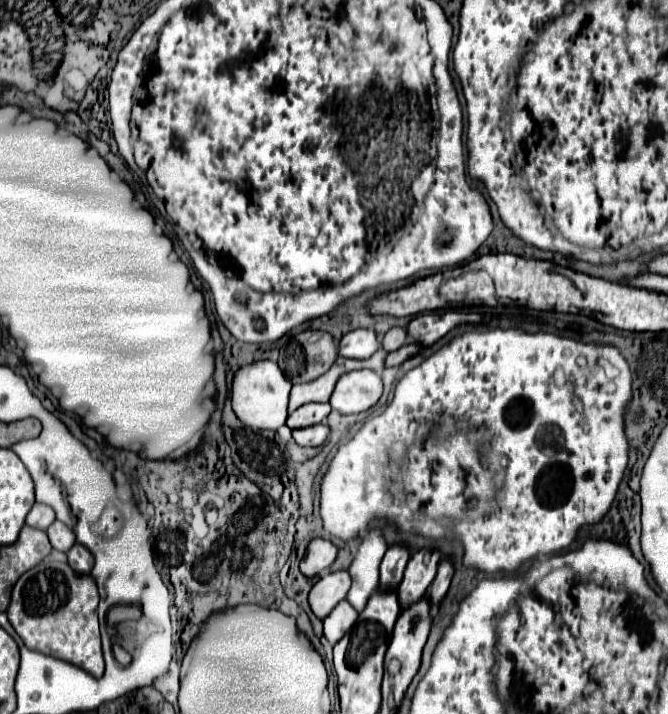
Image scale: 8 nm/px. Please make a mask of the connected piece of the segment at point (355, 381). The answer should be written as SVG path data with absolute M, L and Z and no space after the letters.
M370 369L350 371L342 375L330 397L332 409L342 415L354 415L368 411L382 397L382 379Z

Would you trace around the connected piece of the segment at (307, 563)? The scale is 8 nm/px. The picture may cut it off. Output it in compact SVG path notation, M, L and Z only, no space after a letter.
M316 537L308 543L306 555L300 561L300 571L306 577L314 577L314 575L322 573L324 569L328 569L334 563L336 555L338 555L338 547L334 543L330 543L328 539Z

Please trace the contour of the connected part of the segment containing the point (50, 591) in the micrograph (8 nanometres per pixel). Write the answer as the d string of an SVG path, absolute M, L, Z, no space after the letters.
M42 561L26 571L12 589L8 619L28 649L68 661L92 677L104 675L98 629L98 589L92 575L78 575L68 563Z

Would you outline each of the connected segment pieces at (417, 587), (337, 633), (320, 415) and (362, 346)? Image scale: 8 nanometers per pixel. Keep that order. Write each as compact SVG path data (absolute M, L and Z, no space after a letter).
M422 547L410 557L404 571L404 579L398 585L398 599L402 607L408 607L410 603L416 603L422 595L426 595L430 583L436 577L438 561L440 551L430 551L428 547Z
M342 599L334 607L334 611L324 617L324 635L326 635L326 639L334 645L354 625L356 617L358 617L358 611L346 599Z
M310 403L310 405L302 405L294 413L290 413L286 425L290 429L302 429L302 427L322 423L328 415L330 415L330 405L328 403L324 403L324 405L322 403Z
M354 329L340 341L340 355L348 359L368 359L380 347L380 339L374 329Z

